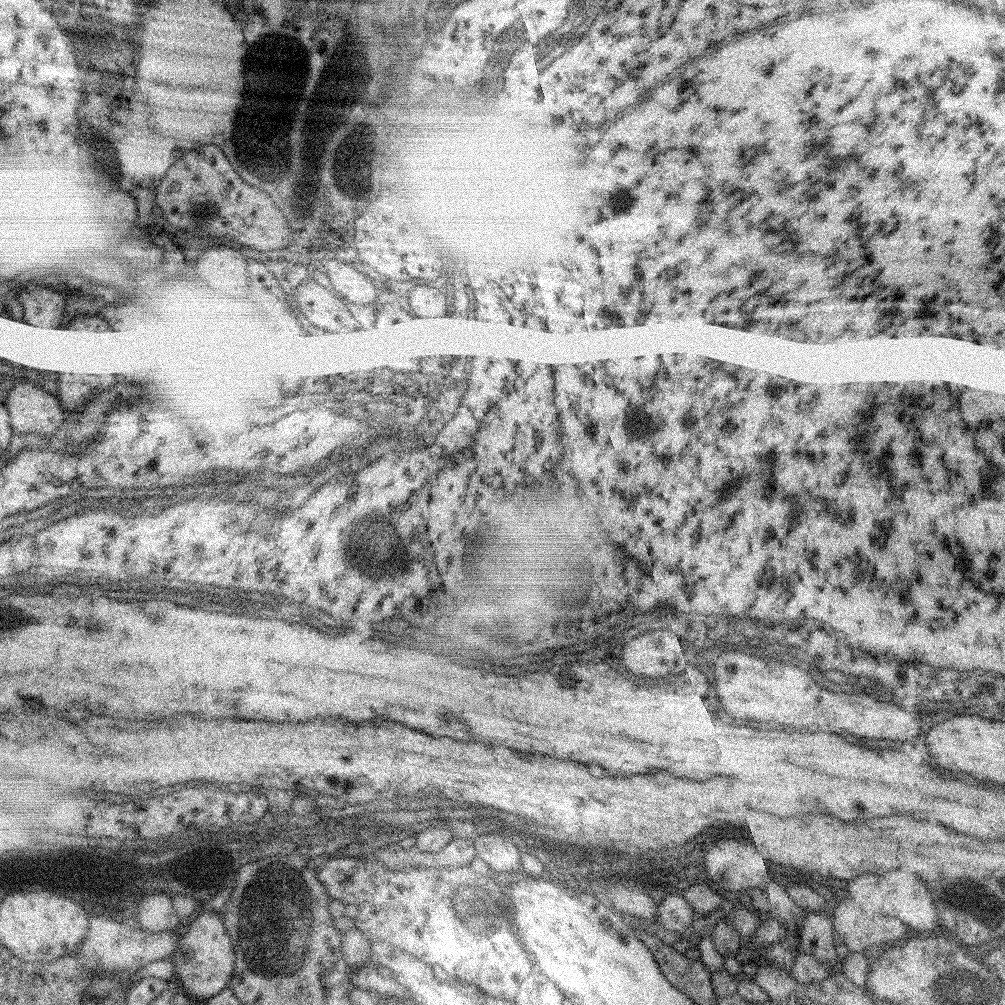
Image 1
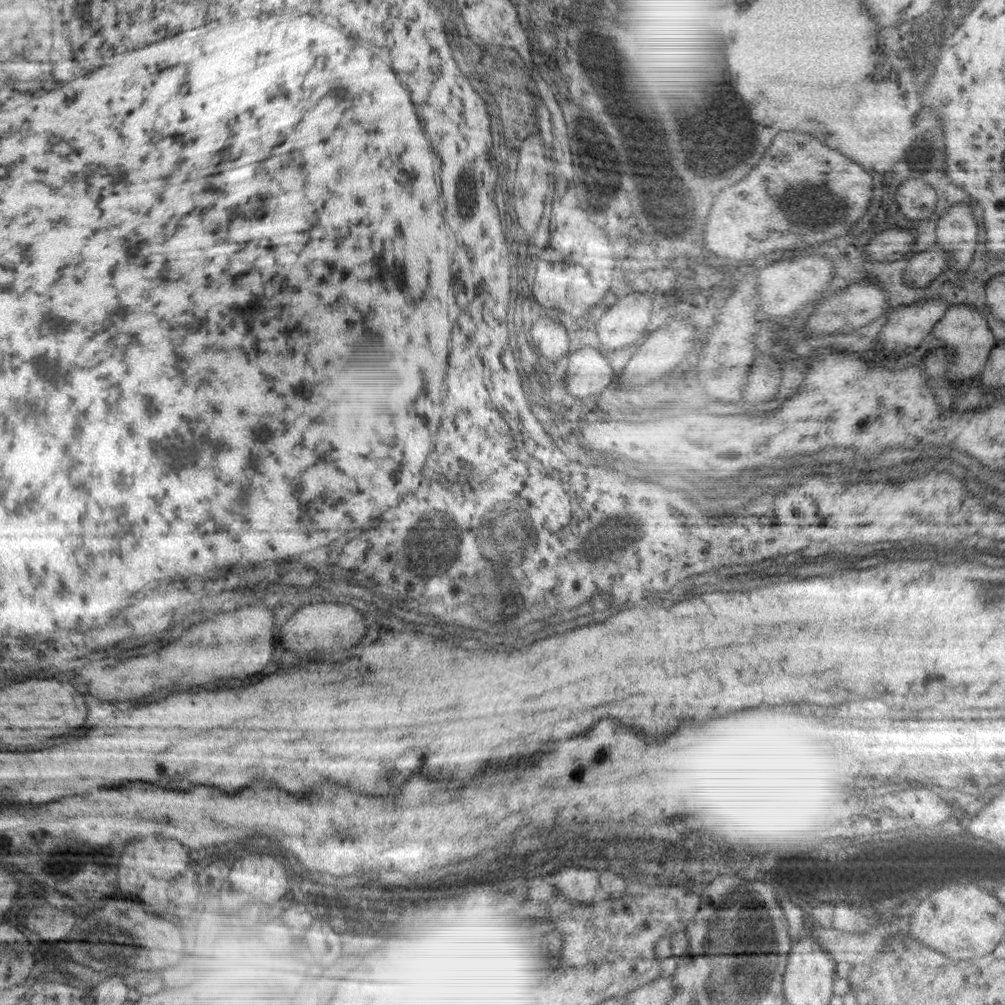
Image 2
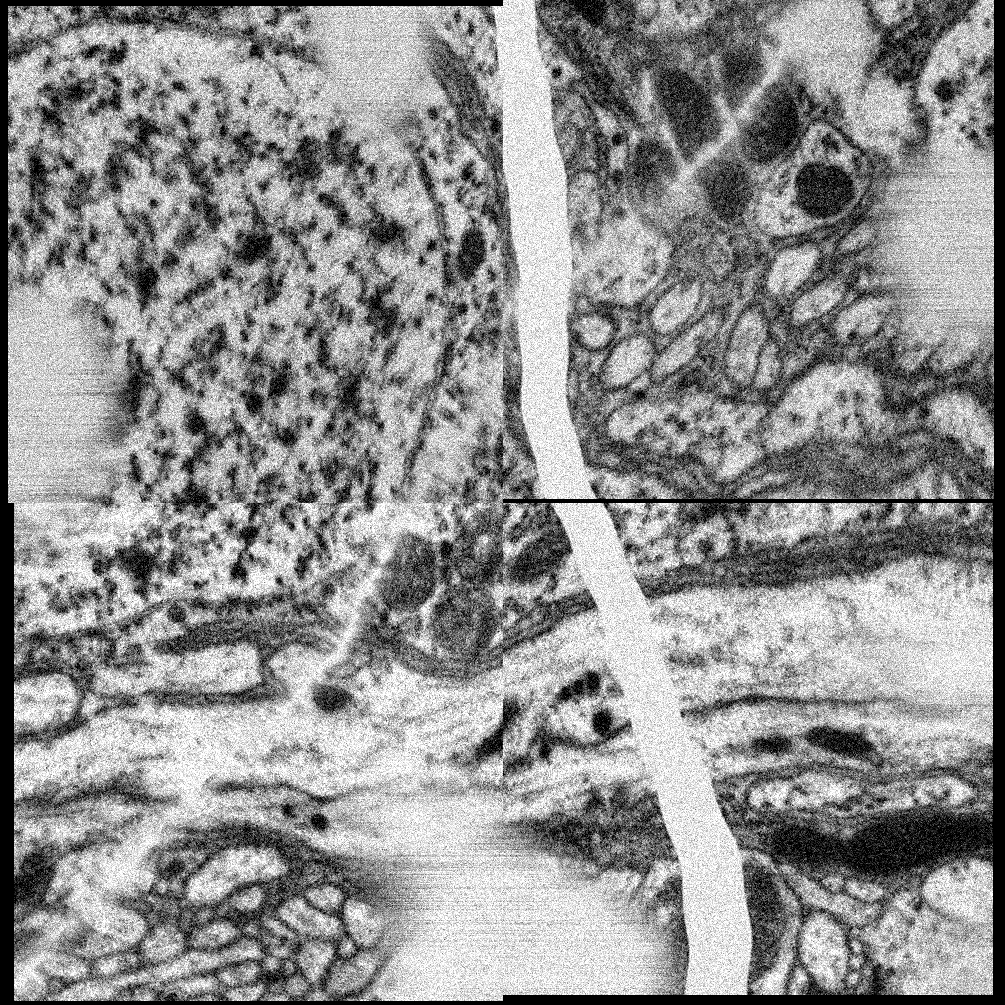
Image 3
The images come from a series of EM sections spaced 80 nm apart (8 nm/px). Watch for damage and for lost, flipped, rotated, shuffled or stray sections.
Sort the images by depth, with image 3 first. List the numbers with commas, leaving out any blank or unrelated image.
3, 2, 1

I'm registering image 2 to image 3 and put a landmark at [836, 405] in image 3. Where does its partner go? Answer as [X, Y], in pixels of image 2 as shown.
[853, 432]

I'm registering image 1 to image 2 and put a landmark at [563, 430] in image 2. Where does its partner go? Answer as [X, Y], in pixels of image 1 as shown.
[439, 418]

